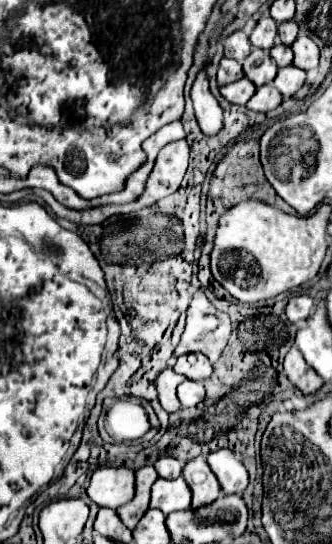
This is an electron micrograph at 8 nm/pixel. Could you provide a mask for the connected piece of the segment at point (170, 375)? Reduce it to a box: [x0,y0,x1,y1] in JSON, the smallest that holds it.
[157,368,185,414]

